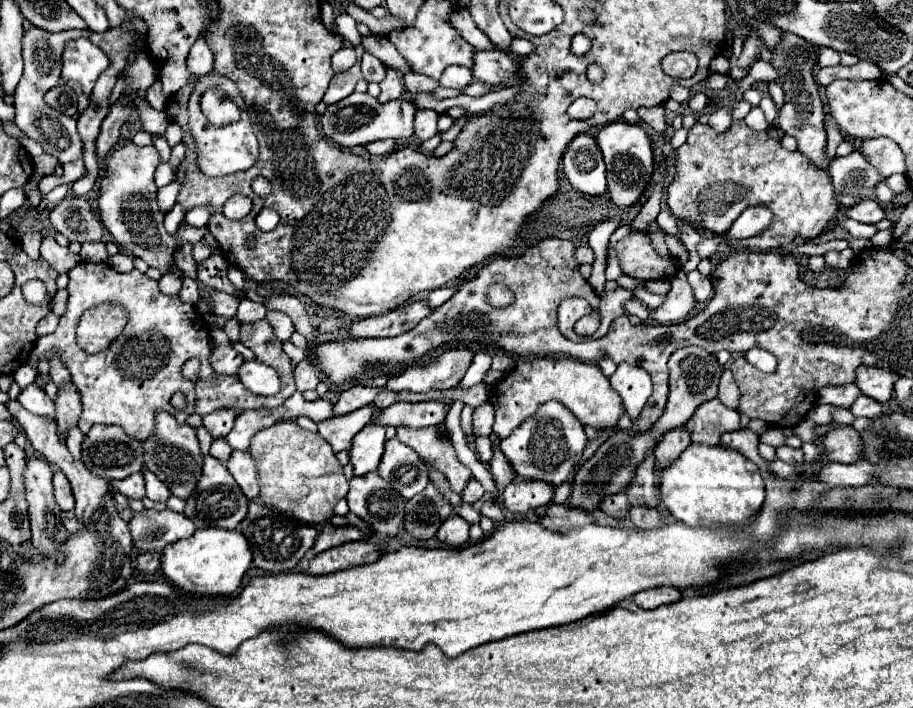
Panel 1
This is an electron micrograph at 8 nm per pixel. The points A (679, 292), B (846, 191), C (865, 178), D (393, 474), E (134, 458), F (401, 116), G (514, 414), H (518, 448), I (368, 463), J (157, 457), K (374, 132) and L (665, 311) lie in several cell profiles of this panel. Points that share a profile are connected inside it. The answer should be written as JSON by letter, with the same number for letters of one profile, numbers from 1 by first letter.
{"A":1,"B":2,"C":2,"D":3,"E":4,"F":5,"G":6,"H":7,"I":8,"J":9,"K":5,"L":1}

